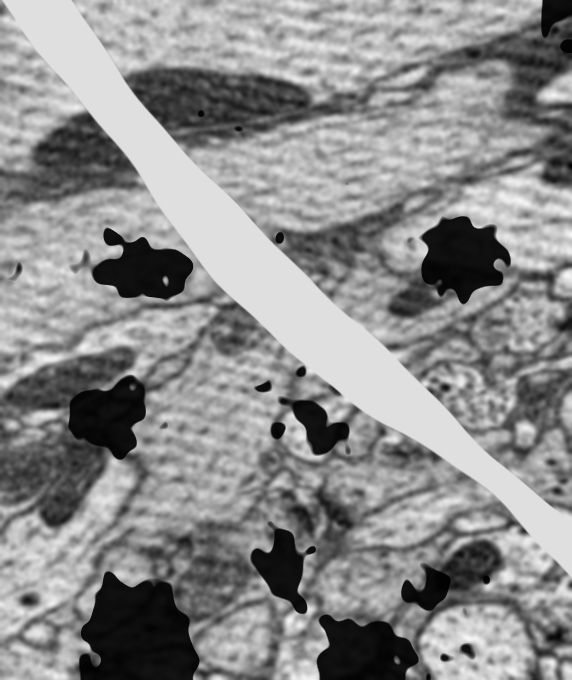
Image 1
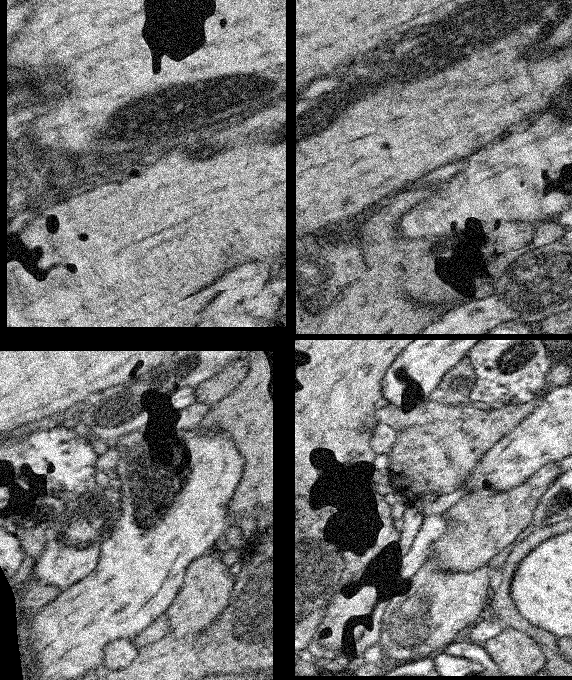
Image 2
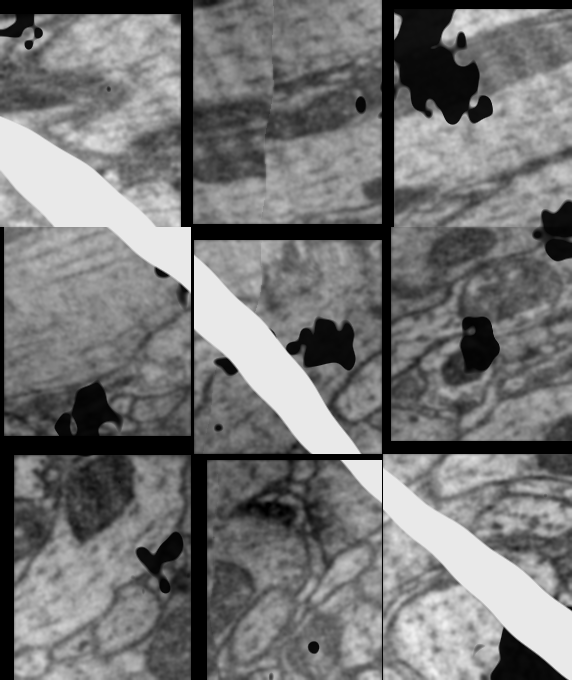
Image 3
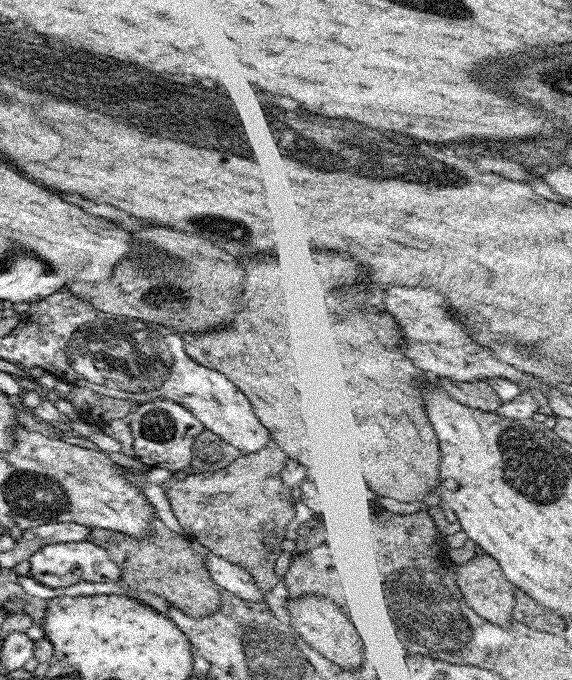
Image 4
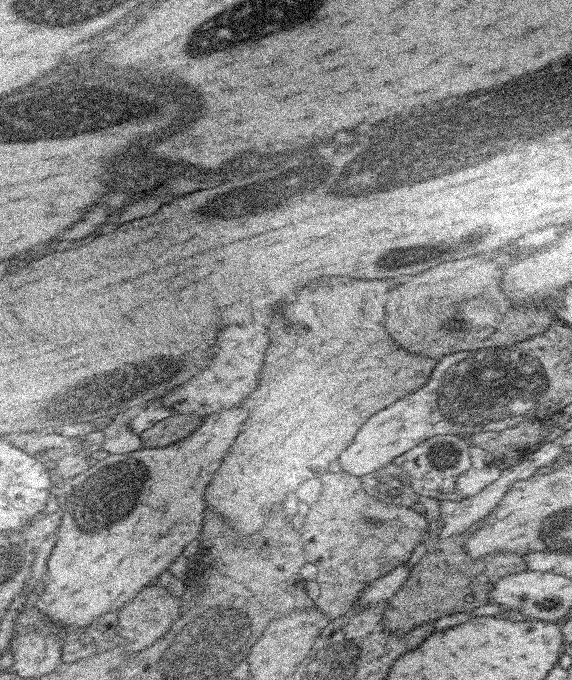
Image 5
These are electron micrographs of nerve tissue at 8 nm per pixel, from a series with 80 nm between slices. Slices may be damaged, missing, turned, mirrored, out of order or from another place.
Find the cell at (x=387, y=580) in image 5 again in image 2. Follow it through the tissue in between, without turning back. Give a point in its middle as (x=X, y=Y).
(x=435, y=527)

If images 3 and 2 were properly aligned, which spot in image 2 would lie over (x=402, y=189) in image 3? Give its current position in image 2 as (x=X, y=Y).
(x=388, y=173)

